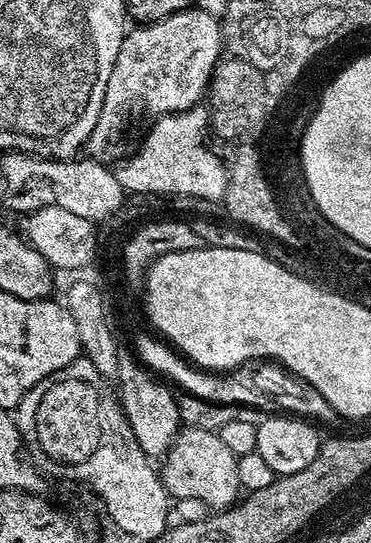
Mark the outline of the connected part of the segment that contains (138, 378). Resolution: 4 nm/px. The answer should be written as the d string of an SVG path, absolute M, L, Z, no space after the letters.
M133 355L122 356L117 369L116 378L121 381L119 388L119 404L125 410L129 420L129 432L132 440L151 459L164 458L173 446L183 422L177 406L178 394L168 389L170 386L164 380L158 379Z

